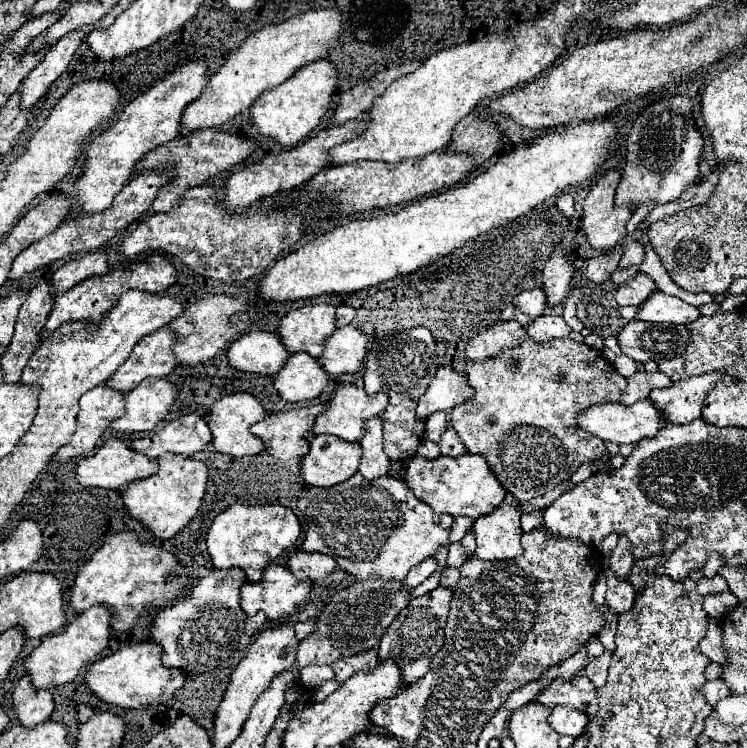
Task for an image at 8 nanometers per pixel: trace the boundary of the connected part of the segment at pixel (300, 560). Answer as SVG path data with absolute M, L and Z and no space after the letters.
M298 551L296 555L290 557L288 567L290 567L290 571L294 571L294 575L298 579L314 581L314 579L328 577L336 569L336 563L334 563L334 559L330 555Z

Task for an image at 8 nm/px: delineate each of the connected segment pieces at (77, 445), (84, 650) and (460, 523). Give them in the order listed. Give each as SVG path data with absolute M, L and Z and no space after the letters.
M106 383L90 389L80 399L80 413L78 425L74 433L74 441L58 449L54 459L58 463L66 463L72 457L84 457L92 453L96 441L108 429L112 419L118 419L124 411L124 397L122 393L112 391Z
M90 607L88 611L76 615L76 619L62 633L42 639L42 643L26 659L26 671L30 673L32 685L36 689L54 689L58 685L74 681L76 675L108 647L112 633L110 619L112 615L106 607Z
M456 517L452 531L450 531L450 543L460 541L468 531L472 531L472 525L474 525L472 517Z

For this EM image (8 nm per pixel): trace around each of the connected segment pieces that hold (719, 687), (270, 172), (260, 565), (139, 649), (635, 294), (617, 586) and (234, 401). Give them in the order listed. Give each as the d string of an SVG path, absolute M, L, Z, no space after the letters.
M714 679L714 681L706 681L704 683L704 697L708 699L710 705L716 705L720 699L728 697L730 695L730 689L726 687L724 679Z
M354 119L354 121L346 121L340 127L328 127L324 131L318 131L312 139L304 141L302 145L298 145L286 153L266 155L262 161L234 171L224 183L224 197L220 201L220 207L230 209L230 211L244 209L264 197L272 197L280 191L290 191L290 189L306 183L308 179L312 179L318 171L322 171L326 167L328 151L334 145L340 145L340 143L346 143L346 141L358 137L364 131L364 127L366 127L366 119Z
M232 505L224 509L210 525L206 545L212 563L220 569L242 567L248 581L256 583L262 579L266 565L278 555L296 547L302 535L302 523L292 509L282 505Z
M142 641L114 651L112 655L92 663L86 671L86 683L92 693L110 705L124 709L144 709L160 705L172 699L172 695L184 685L184 671L178 667L166 667L162 663L162 647L154 641Z
M638 273L626 285L618 287L616 301L618 301L618 305L640 307L646 301L646 297L650 297L654 291L656 291L656 281L646 273Z
M606 571L606 585L606 605L612 609L612 613L622 615L624 611L630 611L630 607L634 605L634 589L630 587L630 583L614 577L612 571Z
M250 393L226 395L224 403L214 403L214 407L212 407L210 415L208 415L208 425L210 425L210 431L214 435L212 443L214 443L216 451L228 453L232 457L244 457L244 455L262 453L266 449L266 445L256 435L250 435L250 427L254 423L262 421L266 415L268 415L268 411L262 407L260 399L256 395L250 395Z

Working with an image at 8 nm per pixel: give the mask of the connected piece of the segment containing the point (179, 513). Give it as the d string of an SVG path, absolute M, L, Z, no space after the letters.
M174 453L158 457L158 465L160 471L156 475L128 483L122 493L122 499L130 517L142 521L156 537L170 539L196 517L210 481L210 473L206 463Z

